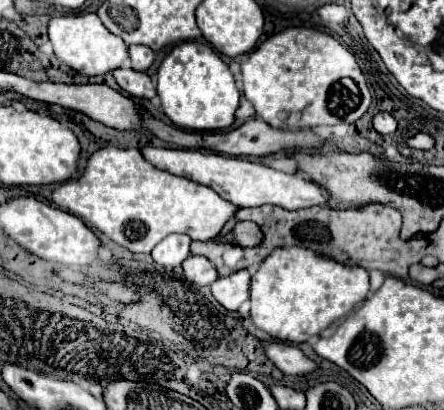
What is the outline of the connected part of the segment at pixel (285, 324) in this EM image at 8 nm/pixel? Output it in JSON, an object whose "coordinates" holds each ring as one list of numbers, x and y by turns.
{"coordinates":[[285,246,273,250,251,278,251,318,273,338,301,344,349,314,367,292,369,272,365,268,333,262,301,246]]}

